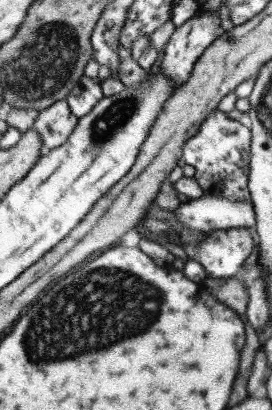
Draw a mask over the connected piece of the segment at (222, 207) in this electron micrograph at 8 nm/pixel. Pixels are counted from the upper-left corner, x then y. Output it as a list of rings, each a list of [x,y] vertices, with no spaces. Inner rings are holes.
[[[202,195],[199,198],[187,200],[182,199],[181,203],[173,209],[177,222],[186,229],[193,231],[210,232],[211,230],[223,230],[228,228],[248,228],[255,224],[254,210],[248,199],[230,199],[212,195]]]

